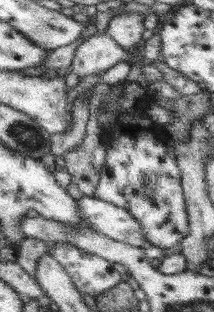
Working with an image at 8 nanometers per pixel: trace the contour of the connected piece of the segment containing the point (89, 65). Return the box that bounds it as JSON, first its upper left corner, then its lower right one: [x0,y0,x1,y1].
[70,31,144,77]

